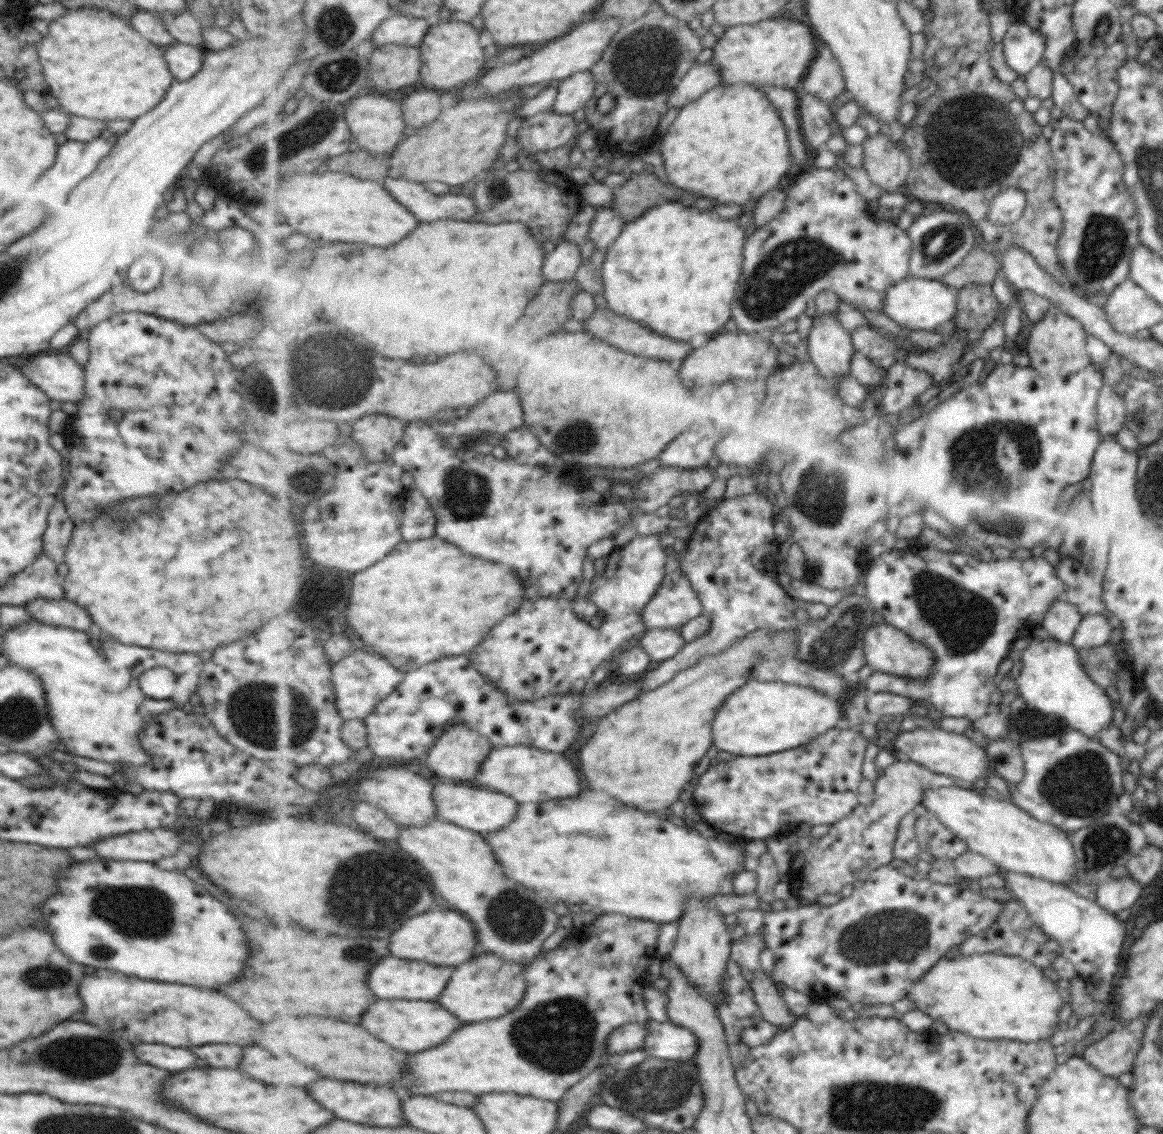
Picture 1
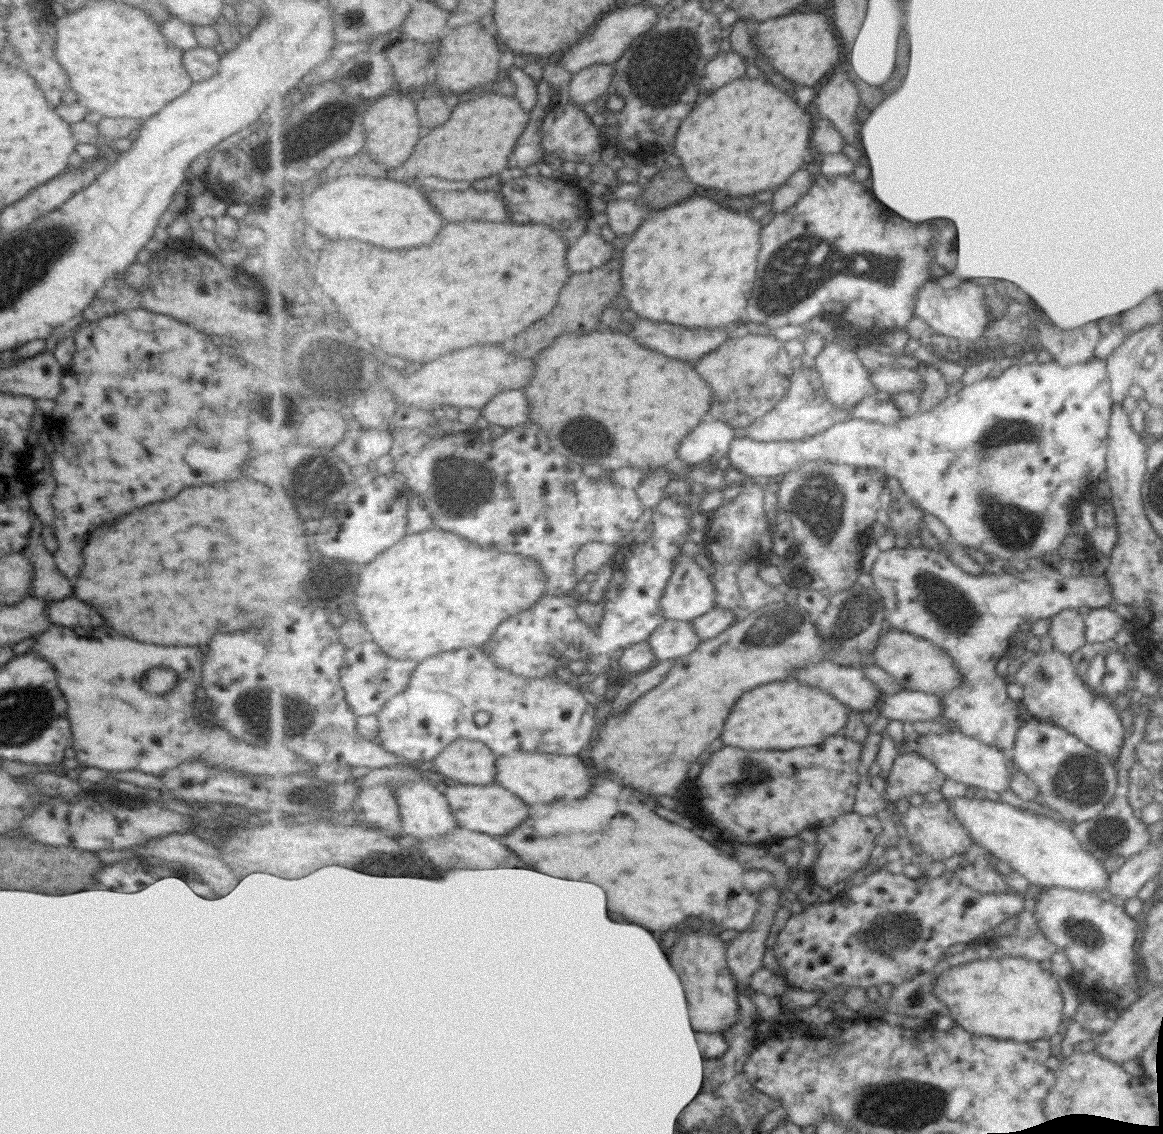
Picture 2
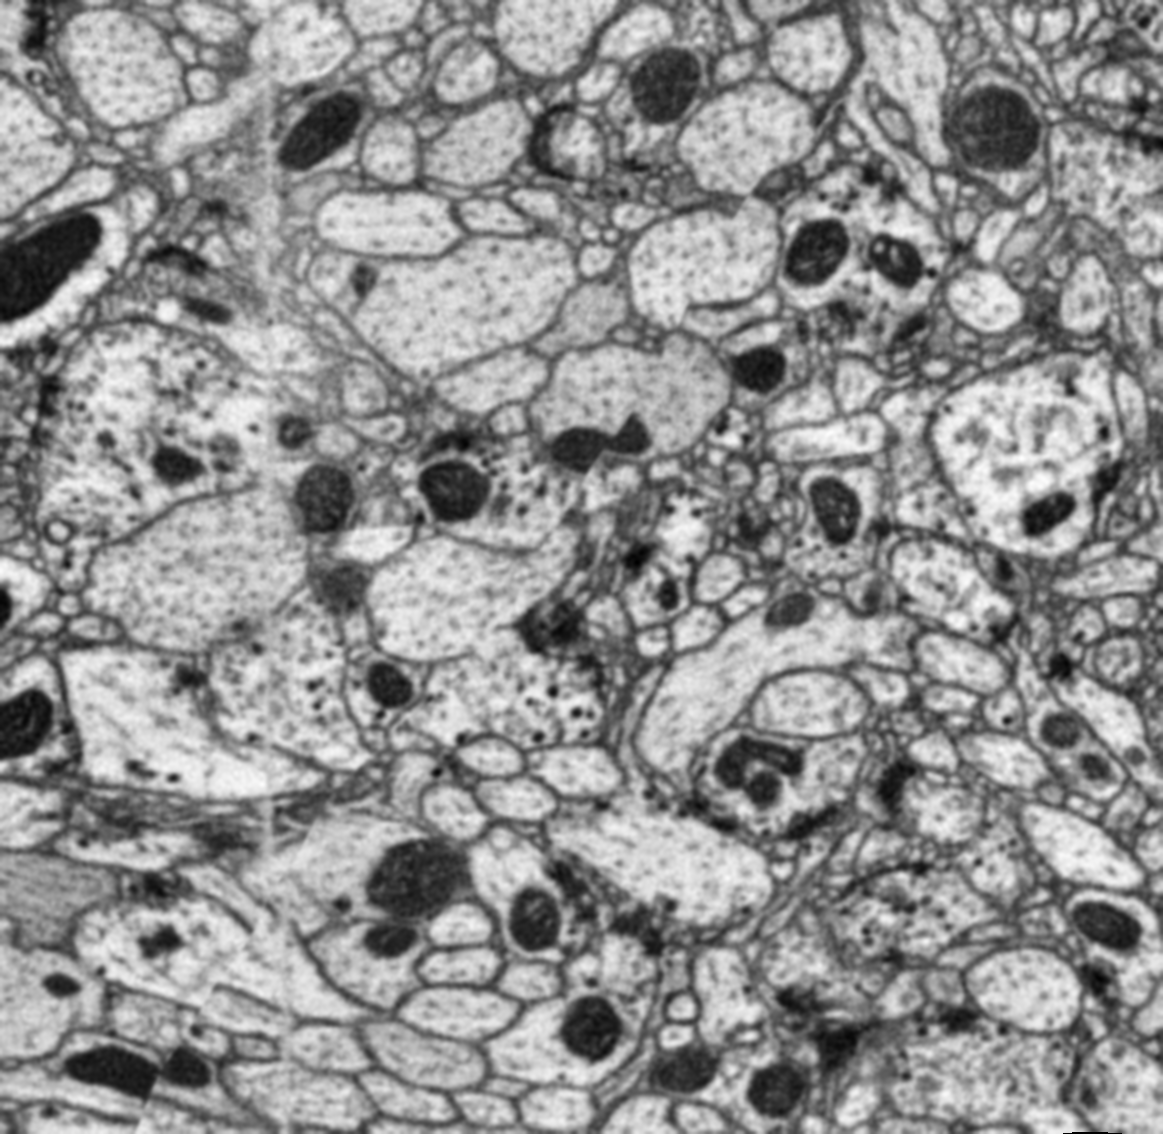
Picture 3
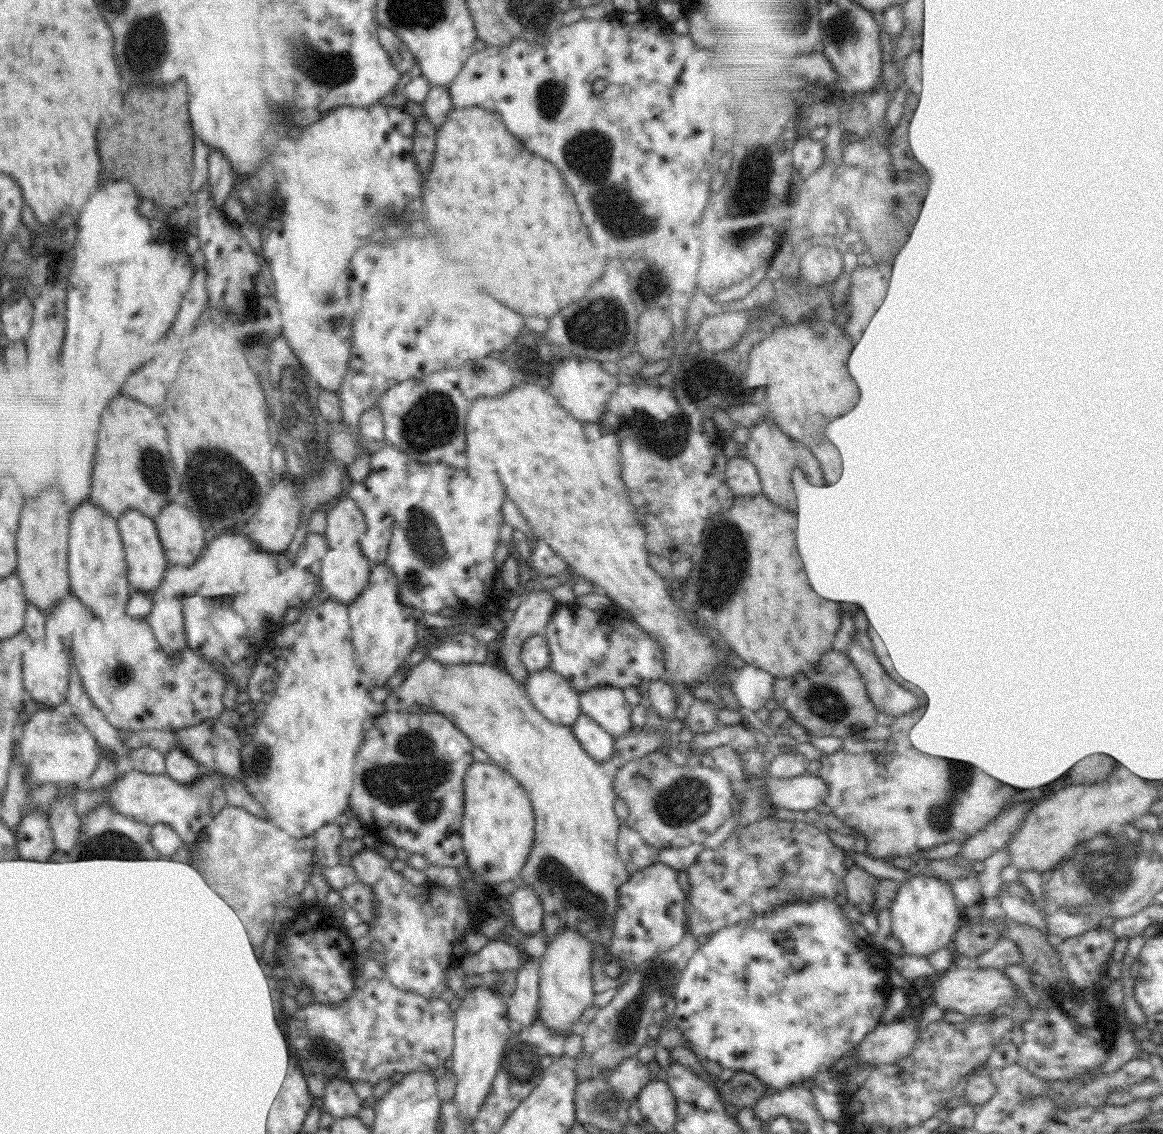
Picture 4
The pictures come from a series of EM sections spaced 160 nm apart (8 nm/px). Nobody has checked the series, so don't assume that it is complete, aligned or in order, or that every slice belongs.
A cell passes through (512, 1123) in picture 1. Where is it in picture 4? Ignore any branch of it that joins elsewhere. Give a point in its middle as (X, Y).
(46, 666)

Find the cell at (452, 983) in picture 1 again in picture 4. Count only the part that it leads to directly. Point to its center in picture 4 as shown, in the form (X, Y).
(166, 619)

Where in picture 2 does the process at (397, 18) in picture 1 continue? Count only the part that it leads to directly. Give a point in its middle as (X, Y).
(427, 22)

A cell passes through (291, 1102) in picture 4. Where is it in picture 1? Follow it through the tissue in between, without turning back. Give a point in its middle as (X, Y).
(996, 997)

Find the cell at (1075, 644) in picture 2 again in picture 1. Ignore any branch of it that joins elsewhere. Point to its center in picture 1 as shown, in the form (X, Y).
(1061, 621)

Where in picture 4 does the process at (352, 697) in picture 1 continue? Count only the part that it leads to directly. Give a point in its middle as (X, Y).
(425, 420)

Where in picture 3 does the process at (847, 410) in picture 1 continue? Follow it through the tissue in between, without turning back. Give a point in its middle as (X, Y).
(815, 403)

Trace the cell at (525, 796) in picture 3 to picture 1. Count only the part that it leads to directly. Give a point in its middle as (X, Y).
(481, 810)

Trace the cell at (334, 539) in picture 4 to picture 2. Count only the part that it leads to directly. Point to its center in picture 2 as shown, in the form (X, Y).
(467, 761)

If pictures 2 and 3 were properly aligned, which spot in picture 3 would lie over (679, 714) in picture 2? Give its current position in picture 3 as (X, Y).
(688, 702)

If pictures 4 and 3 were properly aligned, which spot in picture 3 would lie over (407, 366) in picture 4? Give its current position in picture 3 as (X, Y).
(338, 693)

